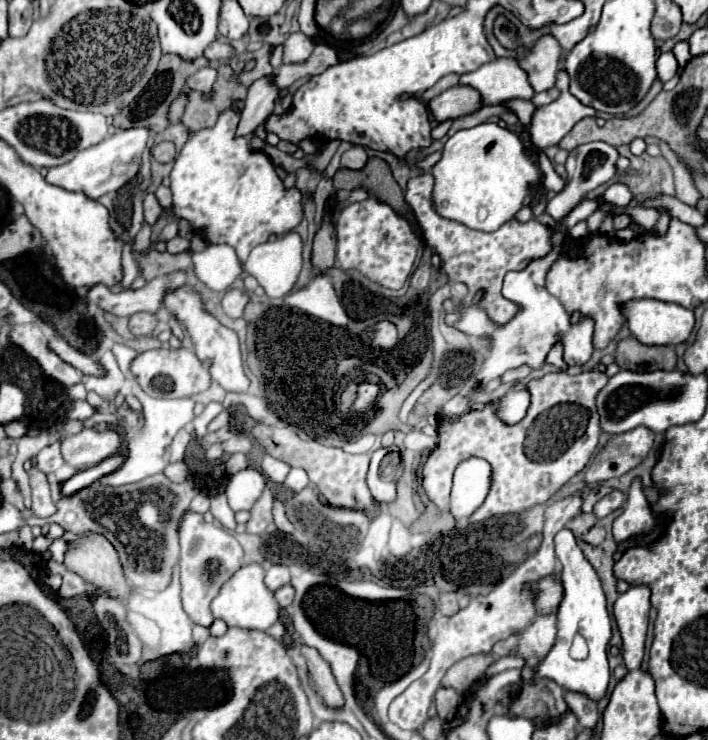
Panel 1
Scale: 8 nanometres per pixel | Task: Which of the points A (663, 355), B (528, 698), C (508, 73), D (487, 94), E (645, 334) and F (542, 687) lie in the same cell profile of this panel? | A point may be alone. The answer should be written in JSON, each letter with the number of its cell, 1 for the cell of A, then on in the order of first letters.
{"A":1,"B":2,"C":3,"D":3,"E":4,"F":2}

